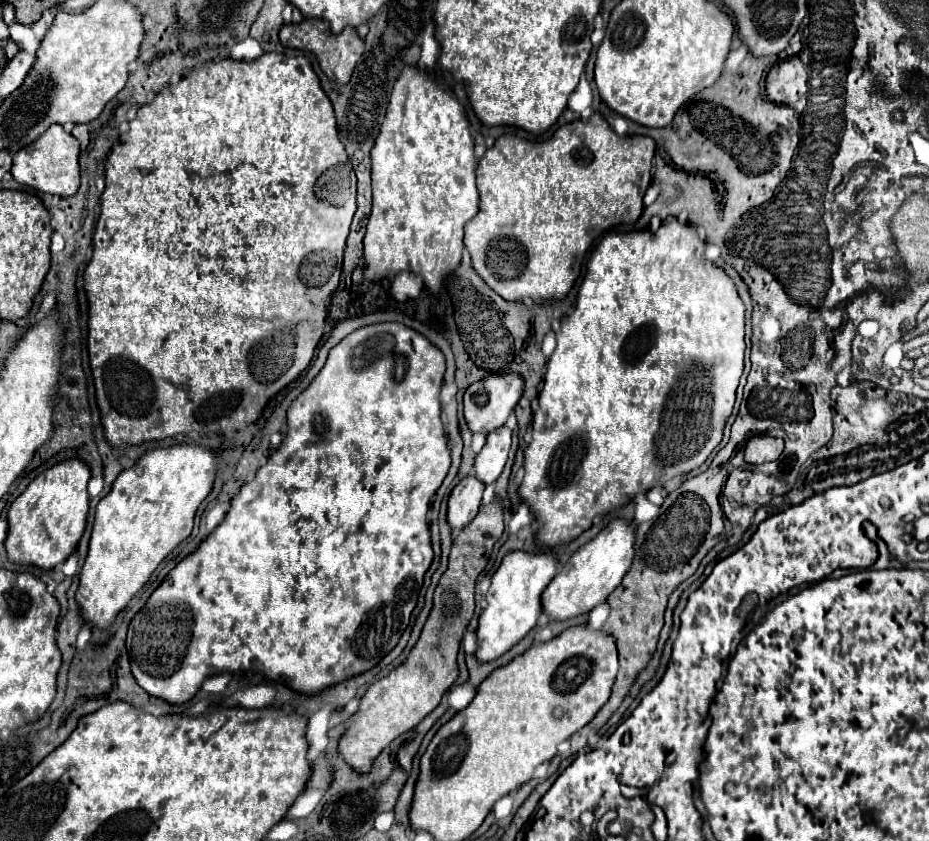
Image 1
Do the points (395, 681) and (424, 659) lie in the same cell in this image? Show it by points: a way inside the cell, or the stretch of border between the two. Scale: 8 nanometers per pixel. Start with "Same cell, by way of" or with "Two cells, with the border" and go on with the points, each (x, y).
Same cell, by way of (414, 678)

